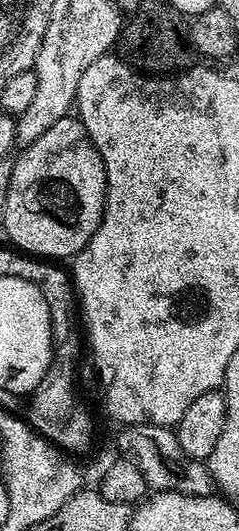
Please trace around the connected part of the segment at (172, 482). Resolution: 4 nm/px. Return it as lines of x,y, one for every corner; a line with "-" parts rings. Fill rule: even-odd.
135,426
129,431
126,446
130,449
129,457
139,472
144,476
151,491
175,490
188,496
208,496
214,494
216,487
210,467
205,461
190,458
178,443
177,433
169,426

